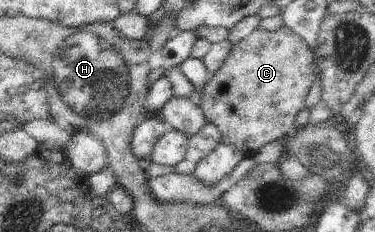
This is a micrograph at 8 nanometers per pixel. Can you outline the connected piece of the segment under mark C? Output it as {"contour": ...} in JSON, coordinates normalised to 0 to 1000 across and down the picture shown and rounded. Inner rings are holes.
{"contour":[[[763,108],[733,138],[680,125],[661,159],[627,185],[595,284],[568,319],[560,358],[552,358],[539,397],[541,409],[528,422],[549,517],[584,556],[589,612],[624,621],[651,668],[664,672],[707,625],[773,582],[843,336],[837,246],[819,185]]]}

